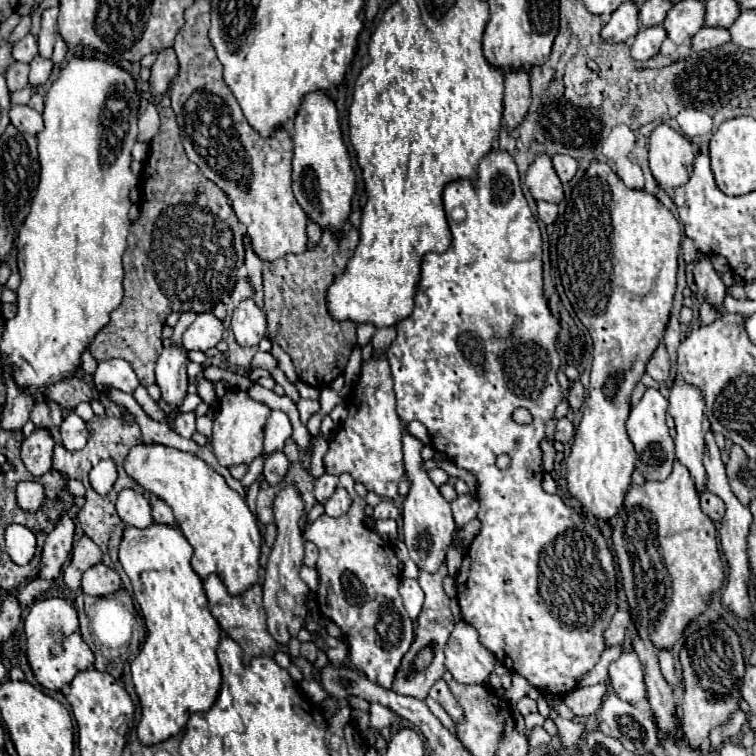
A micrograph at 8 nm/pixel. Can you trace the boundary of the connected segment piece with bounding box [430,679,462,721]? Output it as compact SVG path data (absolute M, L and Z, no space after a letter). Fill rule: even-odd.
M440 679L440 681L434 683L434 687L430 689L430 697L436 699L454 721L462 719L462 707L458 707L458 703L456 703L454 695L450 693L450 689L448 689L448 685L446 685L444 679Z

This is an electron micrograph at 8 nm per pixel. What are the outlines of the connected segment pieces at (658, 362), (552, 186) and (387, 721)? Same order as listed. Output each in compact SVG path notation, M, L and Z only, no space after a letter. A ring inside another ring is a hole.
M662 343L658 345L658 349L656 349L654 355L650 357L650 361L646 363L646 373L648 373L654 381L658 381L658 383L662 383L662 381L668 379L670 359L668 359L668 353L664 353L664 345L662 345Z
M538 155L536 157L536 161L528 167L524 183L526 183L526 187L530 189L530 195L536 201L540 199L540 201L558 203L564 197L562 183L560 183L548 155Z
M370 703L370 711L368 711L368 713L370 715L370 728L376 731L376 737L378 737L376 749L384 749L384 739L380 737L380 730L394 725L396 713L390 711L388 707L380 705L380 703ZM374 713L376 713L376 715L374 715Z

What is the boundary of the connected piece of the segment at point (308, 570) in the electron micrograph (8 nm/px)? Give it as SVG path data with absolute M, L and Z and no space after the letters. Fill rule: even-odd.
M302 567L300 569L300 577L302 577L302 581L312 589L312 591L316 591L318 589L318 573L316 573L316 569L314 567Z

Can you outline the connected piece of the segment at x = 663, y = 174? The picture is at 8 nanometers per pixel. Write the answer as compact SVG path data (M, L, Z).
M660 123L650 135L650 171L662 189L686 183L694 163L692 143L666 123Z

